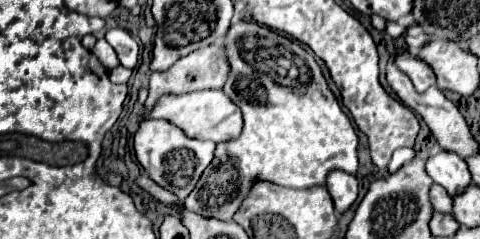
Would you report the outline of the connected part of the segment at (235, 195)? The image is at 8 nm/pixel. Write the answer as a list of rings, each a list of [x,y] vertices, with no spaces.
[[[239,20],[231,24],[229,34],[225,36],[221,46],[229,64],[223,92],[233,100],[233,104],[241,108],[243,132],[235,140],[217,144],[213,162],[207,166],[193,192],[185,198],[185,206],[191,212],[197,212],[201,216],[213,216],[219,220],[231,220],[241,206],[241,200],[249,192],[251,182],[257,178],[289,188],[311,188],[325,186],[325,176],[333,168],[341,168],[349,174],[357,172],[357,134],[347,114],[341,110],[337,98],[329,90],[313,54],[305,52],[301,44],[289,40],[279,32],[269,30],[255,20]]]

